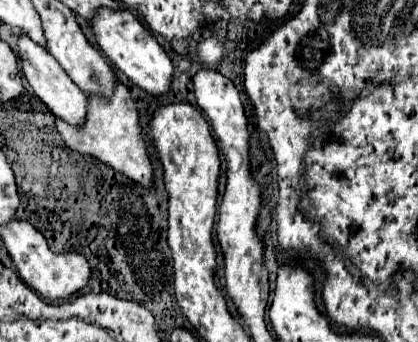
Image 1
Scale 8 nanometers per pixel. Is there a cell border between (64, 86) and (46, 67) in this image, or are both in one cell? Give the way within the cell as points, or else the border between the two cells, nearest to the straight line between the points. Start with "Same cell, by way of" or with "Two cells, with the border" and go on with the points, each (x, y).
Same cell, by way of (52, 80)

